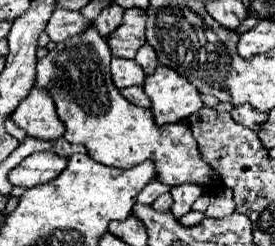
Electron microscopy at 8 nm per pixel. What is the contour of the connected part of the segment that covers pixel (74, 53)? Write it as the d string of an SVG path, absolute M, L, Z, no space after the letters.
M95 24L67 42L59 42L37 62L35 86L51 92L57 114L65 124L63 138L71 144L83 144L95 162L111 168L133 168L151 160L155 164L155 178L167 186L199 184L203 190L209 190L221 182L221 176L203 160L189 128L183 124L157 126L147 108L129 104L113 84L109 64L111 50L107 42L97 36Z

